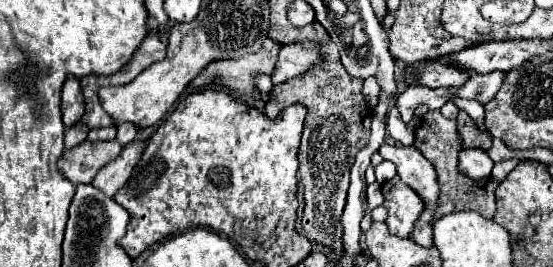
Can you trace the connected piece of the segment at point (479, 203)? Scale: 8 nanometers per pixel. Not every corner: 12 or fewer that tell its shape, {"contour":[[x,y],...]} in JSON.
{"contour":[[430,110],[415,131],[415,147],[439,181],[435,217],[473,209],[496,211],[492,178],[457,169],[456,120]]}

